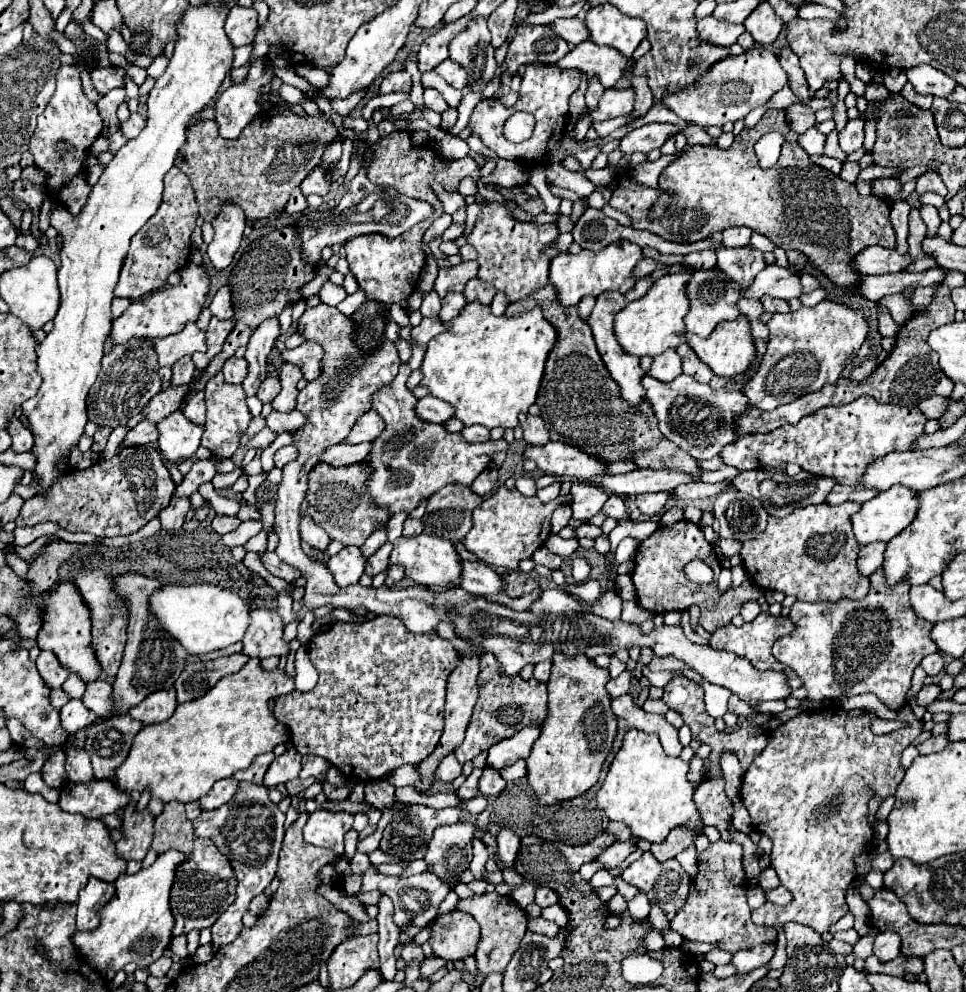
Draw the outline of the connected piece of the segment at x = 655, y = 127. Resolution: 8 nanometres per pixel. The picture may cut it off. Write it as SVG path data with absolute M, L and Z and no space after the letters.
M658 122L644 124L622 138L620 150L622 150L622 154L634 154L634 152L646 152L648 154L650 150L660 148L668 138L676 136L678 132L682 132L682 126L658 124Z

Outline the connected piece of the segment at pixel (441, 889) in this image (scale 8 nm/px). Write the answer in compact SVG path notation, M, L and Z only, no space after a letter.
M371 865L363 874L362 886L360 892L367 892L378 888L382 894L390 896L390 900L394 902L394 924L396 926L404 926L408 920L414 922L414 926L424 928L426 924L430 924L434 920L434 916L438 914L438 906L442 904L442 900L448 896L450 888L446 882L442 882L436 874L424 872L424 874L416 874L416 876L384 876L375 872L375 867Z

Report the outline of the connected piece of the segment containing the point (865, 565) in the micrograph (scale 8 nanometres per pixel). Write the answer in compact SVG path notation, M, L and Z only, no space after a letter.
M872 542L872 544L868 544L868 546L864 546L860 550L858 566L860 566L860 572L864 576L870 576L876 568L882 566L882 562L884 562L884 550L886 550L884 542Z

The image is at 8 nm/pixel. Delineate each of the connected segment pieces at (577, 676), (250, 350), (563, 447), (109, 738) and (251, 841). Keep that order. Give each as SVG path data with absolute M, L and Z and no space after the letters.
M554 654L554 666L548 680L548 718L542 726L540 738L534 742L532 754L526 758L528 784L534 788L536 798L542 806L552 806L564 800L578 798L598 782L604 760L612 752L612 744L618 732L618 720L610 710L610 694L606 692L608 680L608 670L598 668L588 658L576 656L568 660L564 654Z
M270 318L268 322L264 322L264 326L258 326L258 330L252 334L252 338L246 346L246 354L244 354L244 358L248 362L248 374L242 382L246 396L254 396L258 392L260 384L266 380L268 356L278 338L278 332L280 332L278 318Z
M548 442L546 446L528 446L522 456L532 458L540 470L554 476L588 480L594 476L610 474L600 458L594 458L564 442Z
M132 716L110 718L108 722L94 724L88 730L88 746L86 752L92 758L94 776L100 780L108 780L118 766L126 760L134 736L140 732L144 724L132 720Z
M240 782L240 790L232 796L230 802L222 804L216 810L202 812L194 822L194 834L210 838L216 848L230 860L236 880L238 896L236 902L216 920L212 930L212 946L222 948L236 940L242 930L242 914L248 910L248 904L254 896L262 894L264 888L272 882L278 864L278 852L284 838L284 814L268 798L268 788L254 782Z

